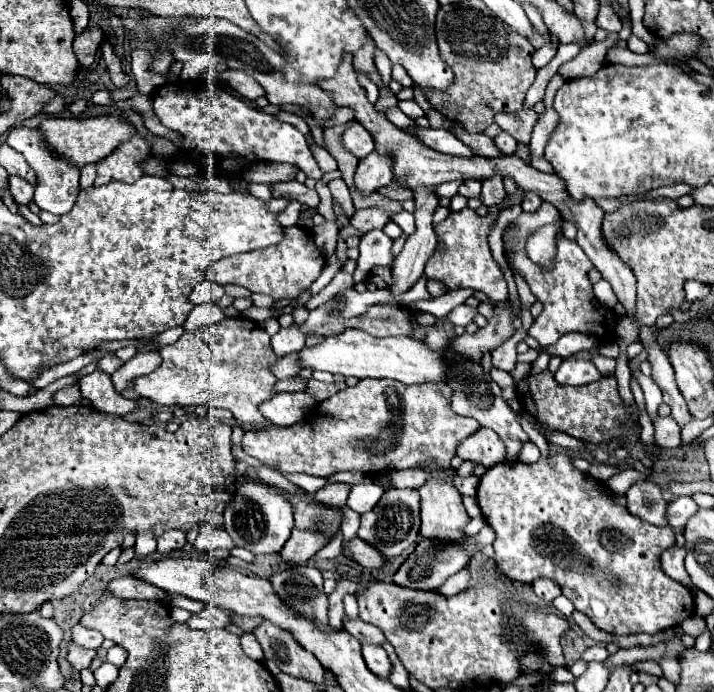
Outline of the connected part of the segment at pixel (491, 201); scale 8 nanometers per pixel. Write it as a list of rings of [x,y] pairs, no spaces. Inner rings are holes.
[[[494,175],[490,181],[484,181],[484,183],[482,183],[480,201],[482,201],[486,207],[492,207],[492,205],[500,203],[504,197],[506,197],[506,191],[504,191],[502,177],[500,177],[500,175]]]

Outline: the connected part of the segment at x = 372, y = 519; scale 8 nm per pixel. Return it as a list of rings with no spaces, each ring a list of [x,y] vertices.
[[[386,489],[380,497],[380,503],[362,515],[358,537],[372,547],[376,547],[380,553],[384,553],[388,559],[400,555],[404,549],[408,549],[420,535],[420,495],[418,489]]]

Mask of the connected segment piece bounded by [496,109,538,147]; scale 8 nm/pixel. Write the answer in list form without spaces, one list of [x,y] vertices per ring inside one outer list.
[[[534,109],[530,111],[518,111],[516,115],[496,115],[496,123],[502,127],[502,131],[508,131],[518,143],[522,145],[530,145],[530,135],[532,135],[532,129],[538,121],[538,115]]]

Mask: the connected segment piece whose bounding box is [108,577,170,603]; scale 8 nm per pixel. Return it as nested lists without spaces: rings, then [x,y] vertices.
[[[118,577],[114,581],[110,581],[108,585],[116,597],[124,597],[124,599],[164,599],[164,603],[170,603],[168,595],[164,591],[160,591],[158,587],[152,587],[150,583],[144,583],[136,577]]]

